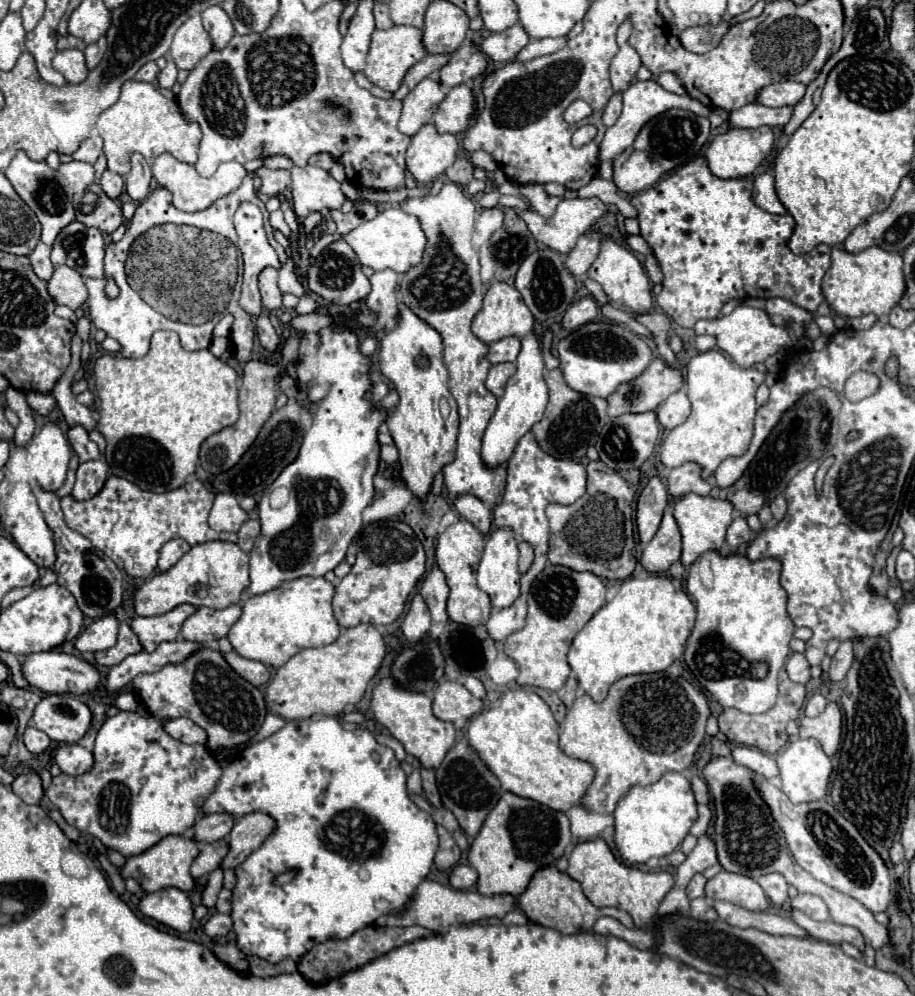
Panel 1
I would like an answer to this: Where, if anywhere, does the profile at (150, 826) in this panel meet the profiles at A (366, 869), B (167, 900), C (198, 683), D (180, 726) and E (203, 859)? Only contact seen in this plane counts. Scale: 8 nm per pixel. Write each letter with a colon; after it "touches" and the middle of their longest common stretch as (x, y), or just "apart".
A: touches (211, 792)
B: apart
C: touches (156, 717)
D: touches (179, 739)
E: apart

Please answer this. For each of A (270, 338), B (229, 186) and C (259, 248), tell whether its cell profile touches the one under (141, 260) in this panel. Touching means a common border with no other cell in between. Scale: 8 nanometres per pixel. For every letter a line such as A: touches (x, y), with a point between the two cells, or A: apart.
A: touches (255, 330)
B: touches (202, 209)
C: touches (247, 201)

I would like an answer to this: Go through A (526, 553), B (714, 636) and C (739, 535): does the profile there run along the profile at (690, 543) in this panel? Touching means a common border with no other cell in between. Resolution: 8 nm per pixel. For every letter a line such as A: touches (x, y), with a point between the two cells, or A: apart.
A: apart
B: touches (704, 553)
C: touches (726, 530)

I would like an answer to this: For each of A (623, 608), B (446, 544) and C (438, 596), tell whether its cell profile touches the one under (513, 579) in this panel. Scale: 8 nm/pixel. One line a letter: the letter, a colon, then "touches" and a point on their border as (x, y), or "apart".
A: apart
B: touches (476, 576)
C: apart

